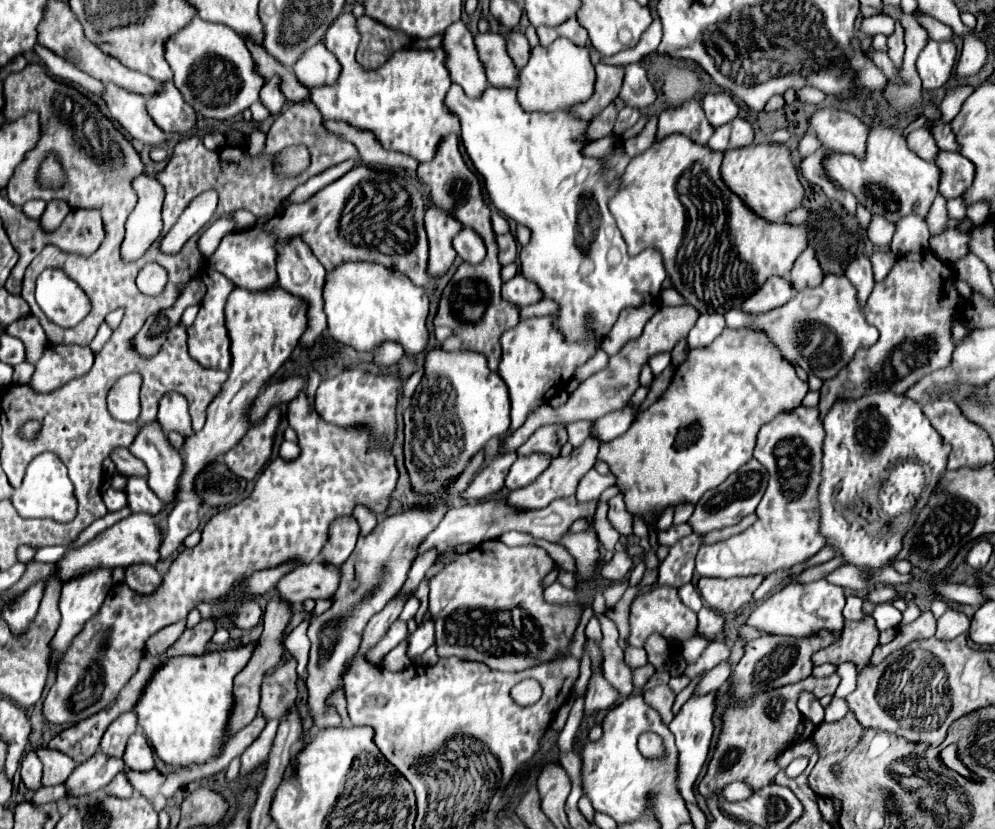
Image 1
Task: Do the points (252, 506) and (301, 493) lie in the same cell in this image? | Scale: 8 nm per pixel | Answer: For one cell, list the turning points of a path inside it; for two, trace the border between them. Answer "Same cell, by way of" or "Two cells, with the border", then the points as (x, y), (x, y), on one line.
Same cell, by way of (277, 503)

